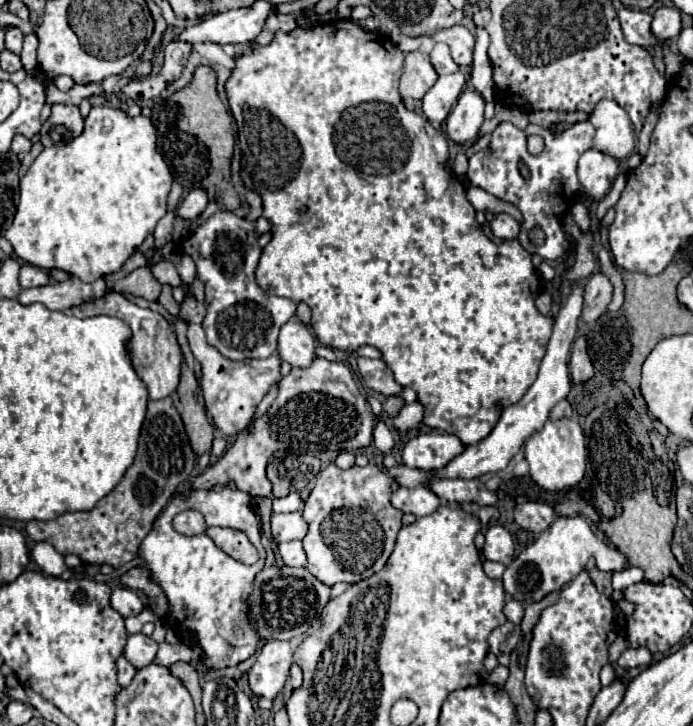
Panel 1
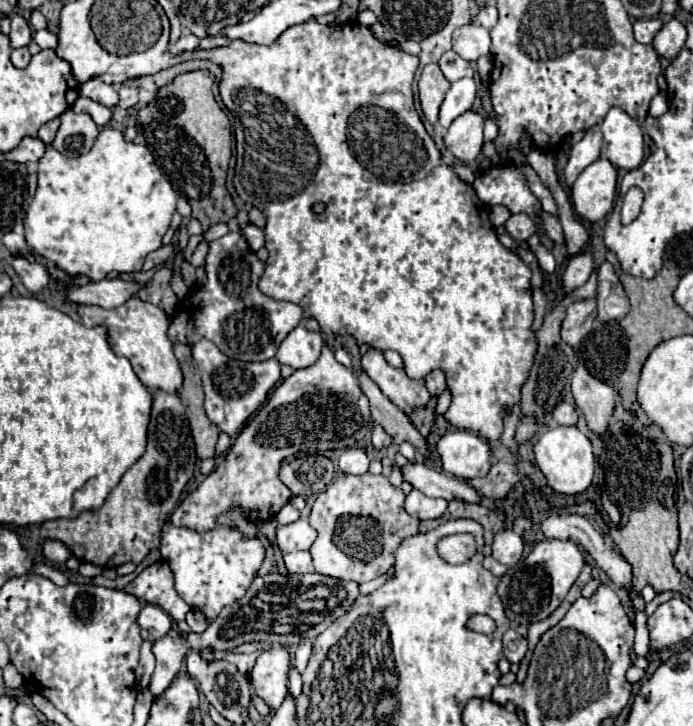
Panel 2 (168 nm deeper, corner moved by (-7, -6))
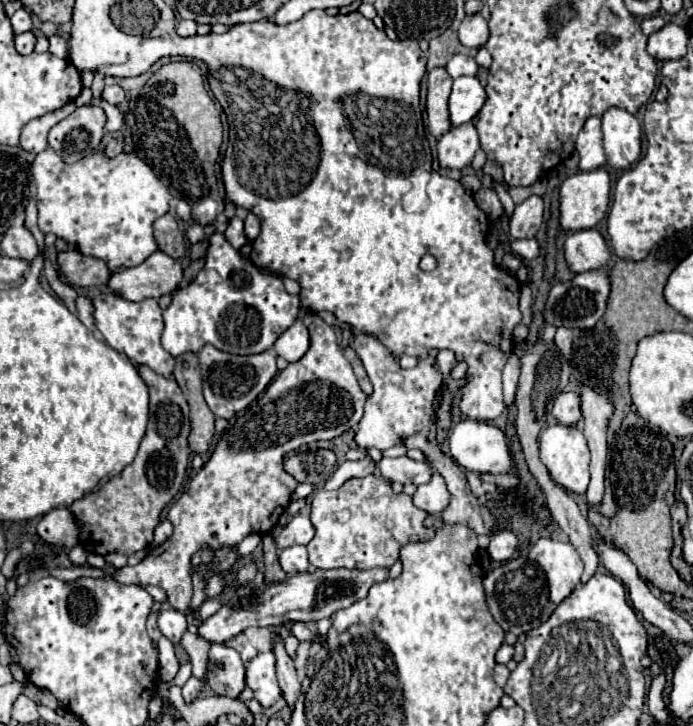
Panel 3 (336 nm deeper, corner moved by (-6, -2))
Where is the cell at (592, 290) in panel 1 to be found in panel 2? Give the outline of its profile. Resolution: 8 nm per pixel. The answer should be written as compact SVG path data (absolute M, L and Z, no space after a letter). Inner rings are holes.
M585 299L579 303L571 303L567 307L567 317L563 321L561 337L571 347L575 347L583 337L587 337L595 325L595 299Z

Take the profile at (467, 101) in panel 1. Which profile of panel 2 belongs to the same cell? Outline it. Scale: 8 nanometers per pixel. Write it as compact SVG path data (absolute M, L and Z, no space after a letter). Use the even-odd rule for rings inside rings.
M467 111L451 123L445 135L445 145L455 159L471 163L479 157L483 147L483 125L485 117L477 111Z

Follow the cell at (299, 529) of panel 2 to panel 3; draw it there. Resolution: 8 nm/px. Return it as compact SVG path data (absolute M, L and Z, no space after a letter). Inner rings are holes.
M306 513L294 515L276 535L276 547L286 549L292 545L308 545L314 537L314 525Z

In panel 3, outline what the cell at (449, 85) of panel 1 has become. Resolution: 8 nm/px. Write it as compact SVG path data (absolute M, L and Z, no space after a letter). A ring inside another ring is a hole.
M458 77L450 95L450 121L452 125L464 125L472 121L486 103L486 91L476 77Z

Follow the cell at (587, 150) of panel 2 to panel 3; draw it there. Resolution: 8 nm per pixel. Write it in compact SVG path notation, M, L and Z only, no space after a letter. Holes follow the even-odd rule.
M590 117L578 133L576 151L580 153L580 171L590 171L606 165L602 147L602 125L600 117Z

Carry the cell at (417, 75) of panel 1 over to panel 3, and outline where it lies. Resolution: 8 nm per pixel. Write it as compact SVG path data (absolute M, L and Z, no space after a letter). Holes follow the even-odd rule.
M438 67L428 73L428 99L426 99L428 129L436 139L442 137L446 129L452 129L448 113L450 87L452 87L452 77L446 73L446 69Z

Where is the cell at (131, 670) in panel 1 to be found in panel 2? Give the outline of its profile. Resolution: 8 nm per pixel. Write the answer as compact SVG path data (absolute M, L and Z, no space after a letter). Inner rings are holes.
M145 641L141 645L141 659L139 659L139 665L135 669L135 677L137 677L139 687L147 687L149 685L153 667L155 667L155 657L151 653L151 641Z

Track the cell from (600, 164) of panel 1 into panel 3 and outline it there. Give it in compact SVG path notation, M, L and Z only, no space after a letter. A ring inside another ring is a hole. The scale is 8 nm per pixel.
M600 169L592 171L578 171L564 179L560 185L560 227L562 231L582 231L592 229L598 225L600 219L604 219L610 203L610 177L608 173Z

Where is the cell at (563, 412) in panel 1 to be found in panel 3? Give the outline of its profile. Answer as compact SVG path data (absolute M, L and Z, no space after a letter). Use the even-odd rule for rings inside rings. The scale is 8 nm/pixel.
M564 391L556 397L554 407L550 411L550 415L562 423L562 425L576 425L578 419L582 417L580 411L580 397L576 391Z

